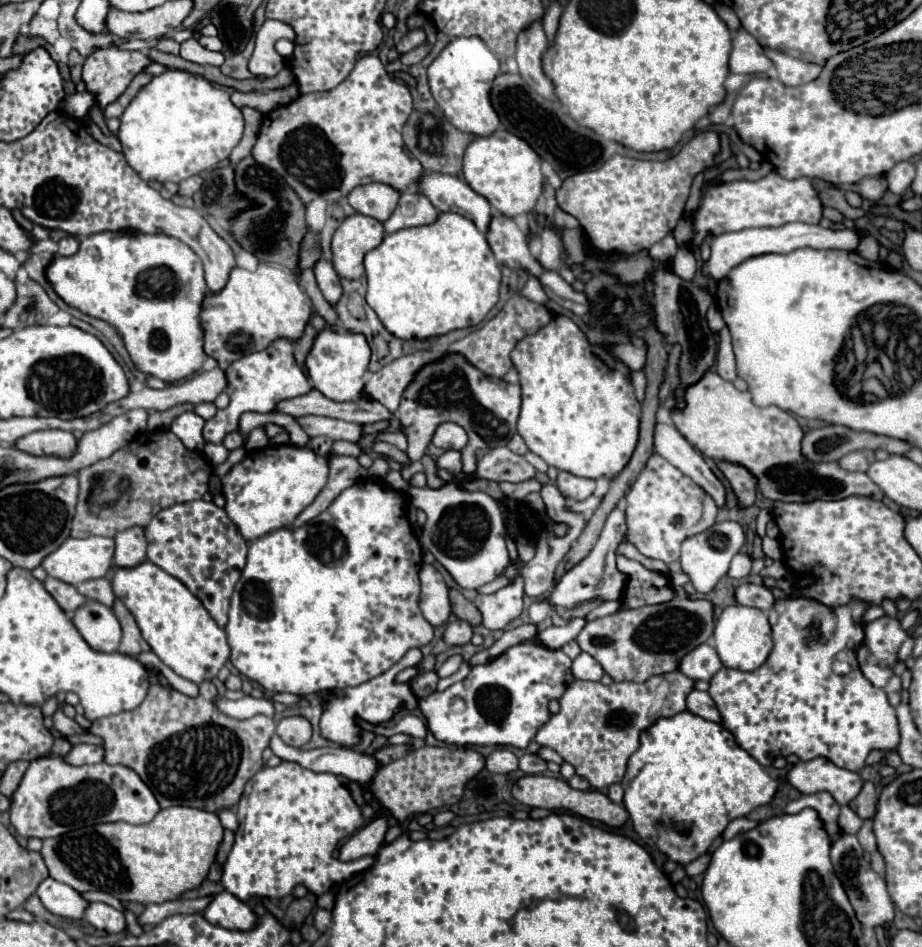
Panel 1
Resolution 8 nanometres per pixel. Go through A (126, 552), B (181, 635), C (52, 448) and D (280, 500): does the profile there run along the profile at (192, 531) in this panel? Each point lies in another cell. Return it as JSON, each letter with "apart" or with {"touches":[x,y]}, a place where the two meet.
{"A":{"touches":[146,543]},"B":{"touches":[187,589]},"C":"apart","D":{"touches":[235,525]}}

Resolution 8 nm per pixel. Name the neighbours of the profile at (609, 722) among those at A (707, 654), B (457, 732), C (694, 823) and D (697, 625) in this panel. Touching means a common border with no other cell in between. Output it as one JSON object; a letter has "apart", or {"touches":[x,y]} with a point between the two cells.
{"A":{"touches":[686,675]},"B":{"touches":[540,727]},"C":{"touches":[639,738]},"D":{"touches":[646,679]}}

